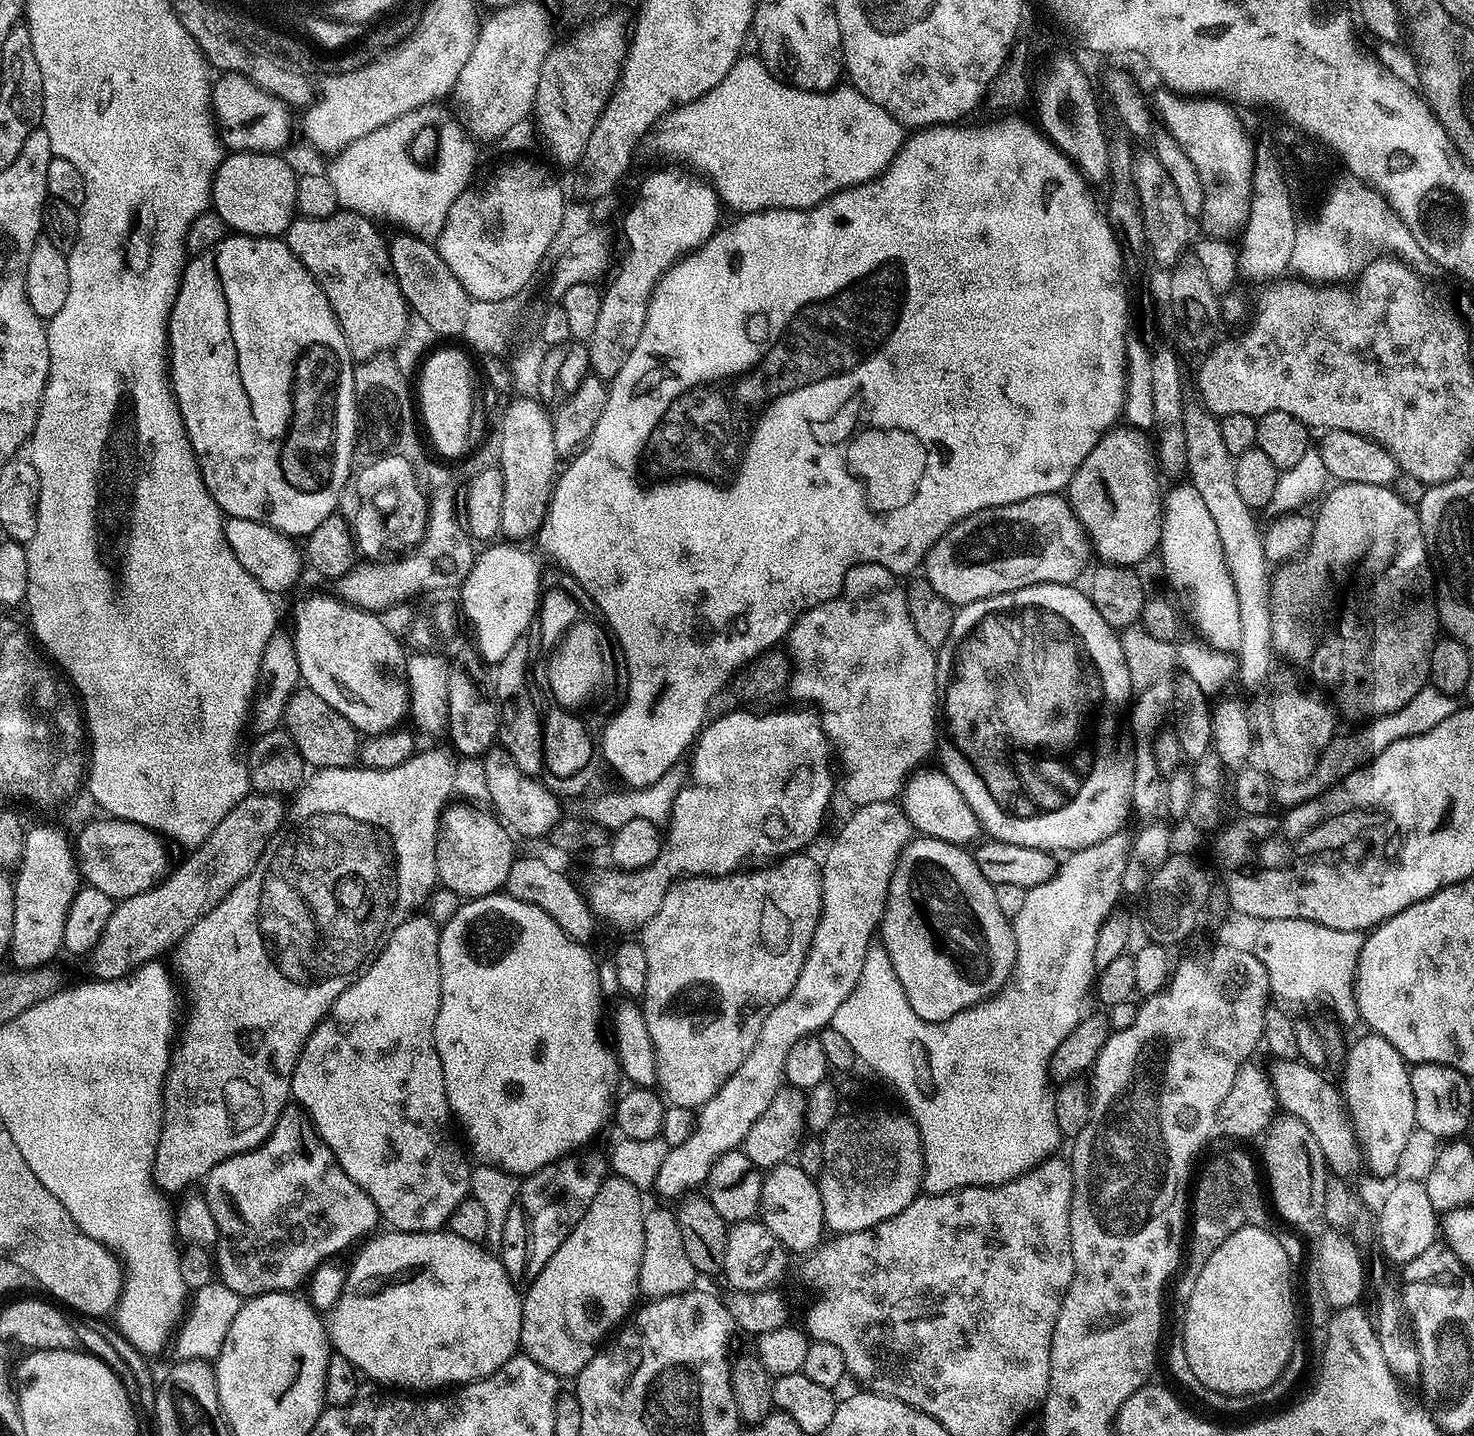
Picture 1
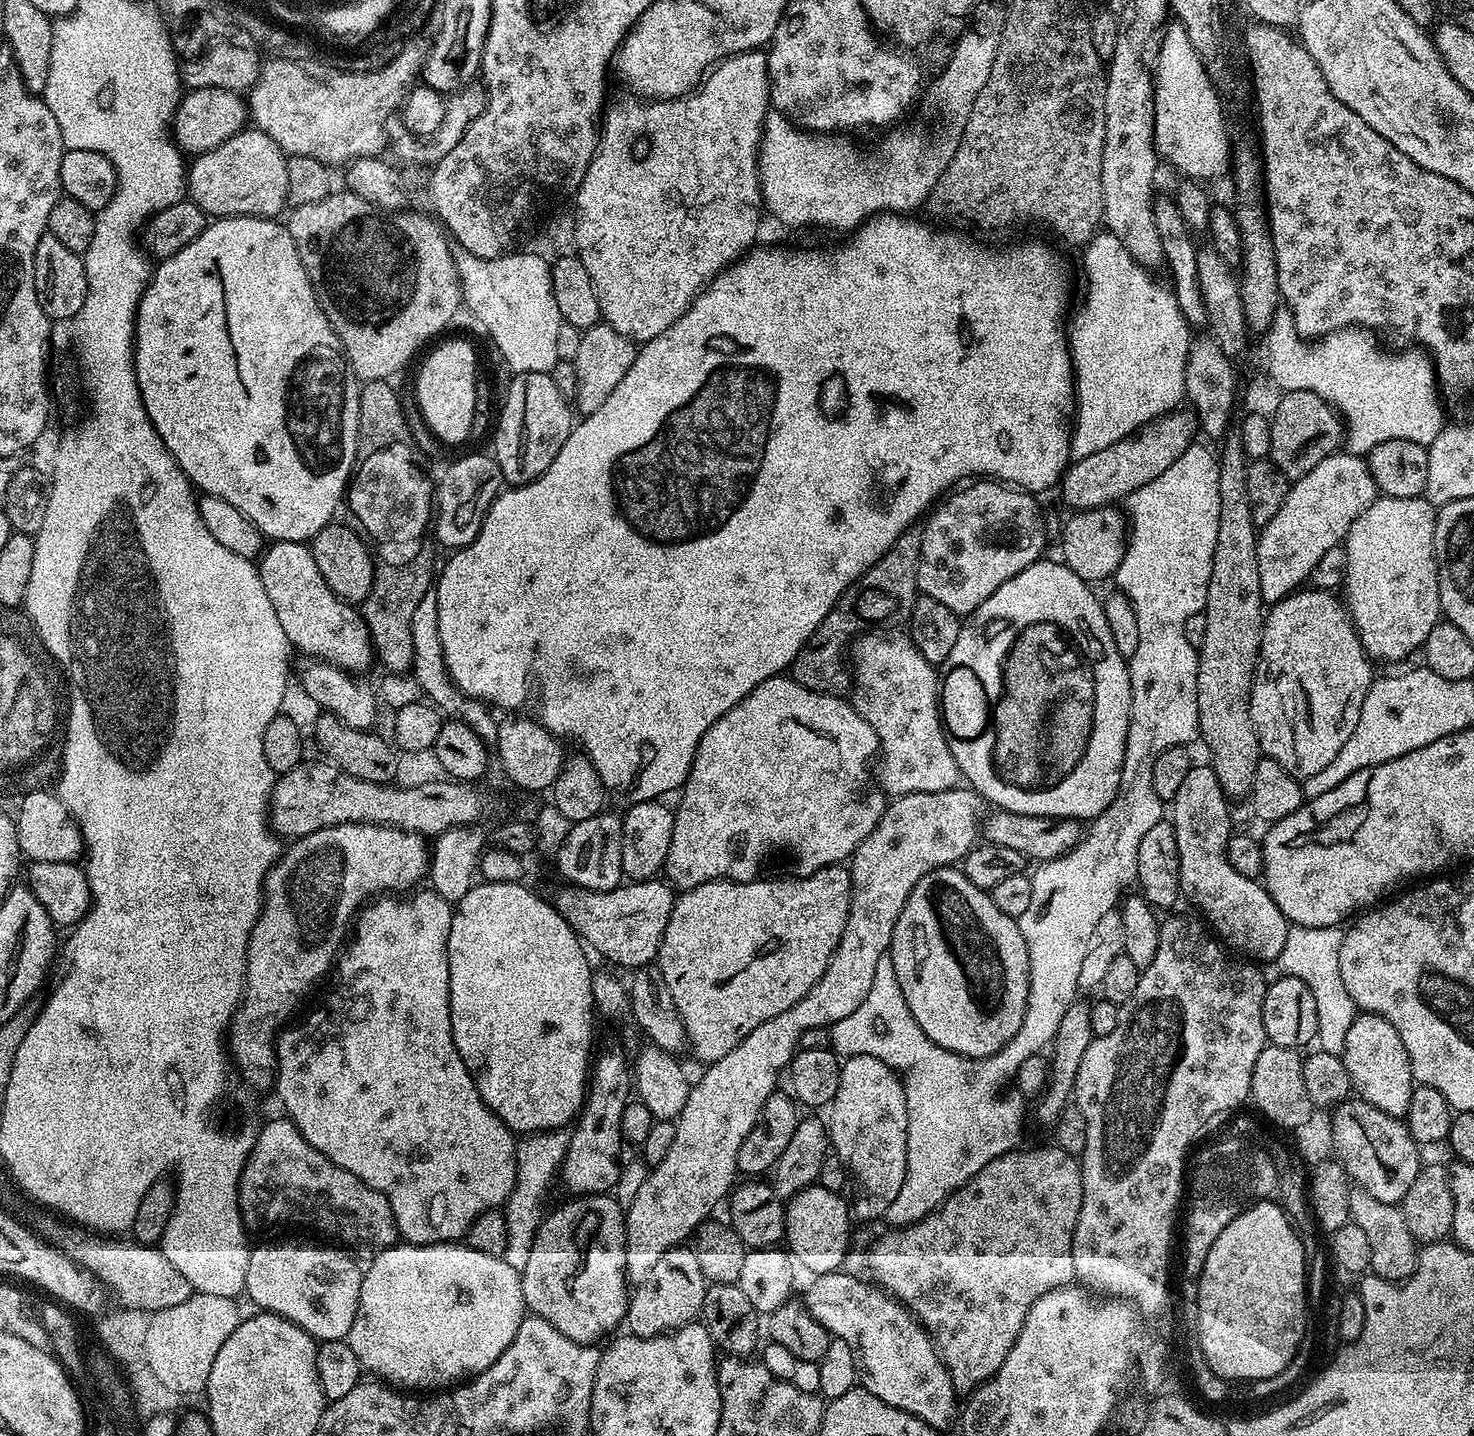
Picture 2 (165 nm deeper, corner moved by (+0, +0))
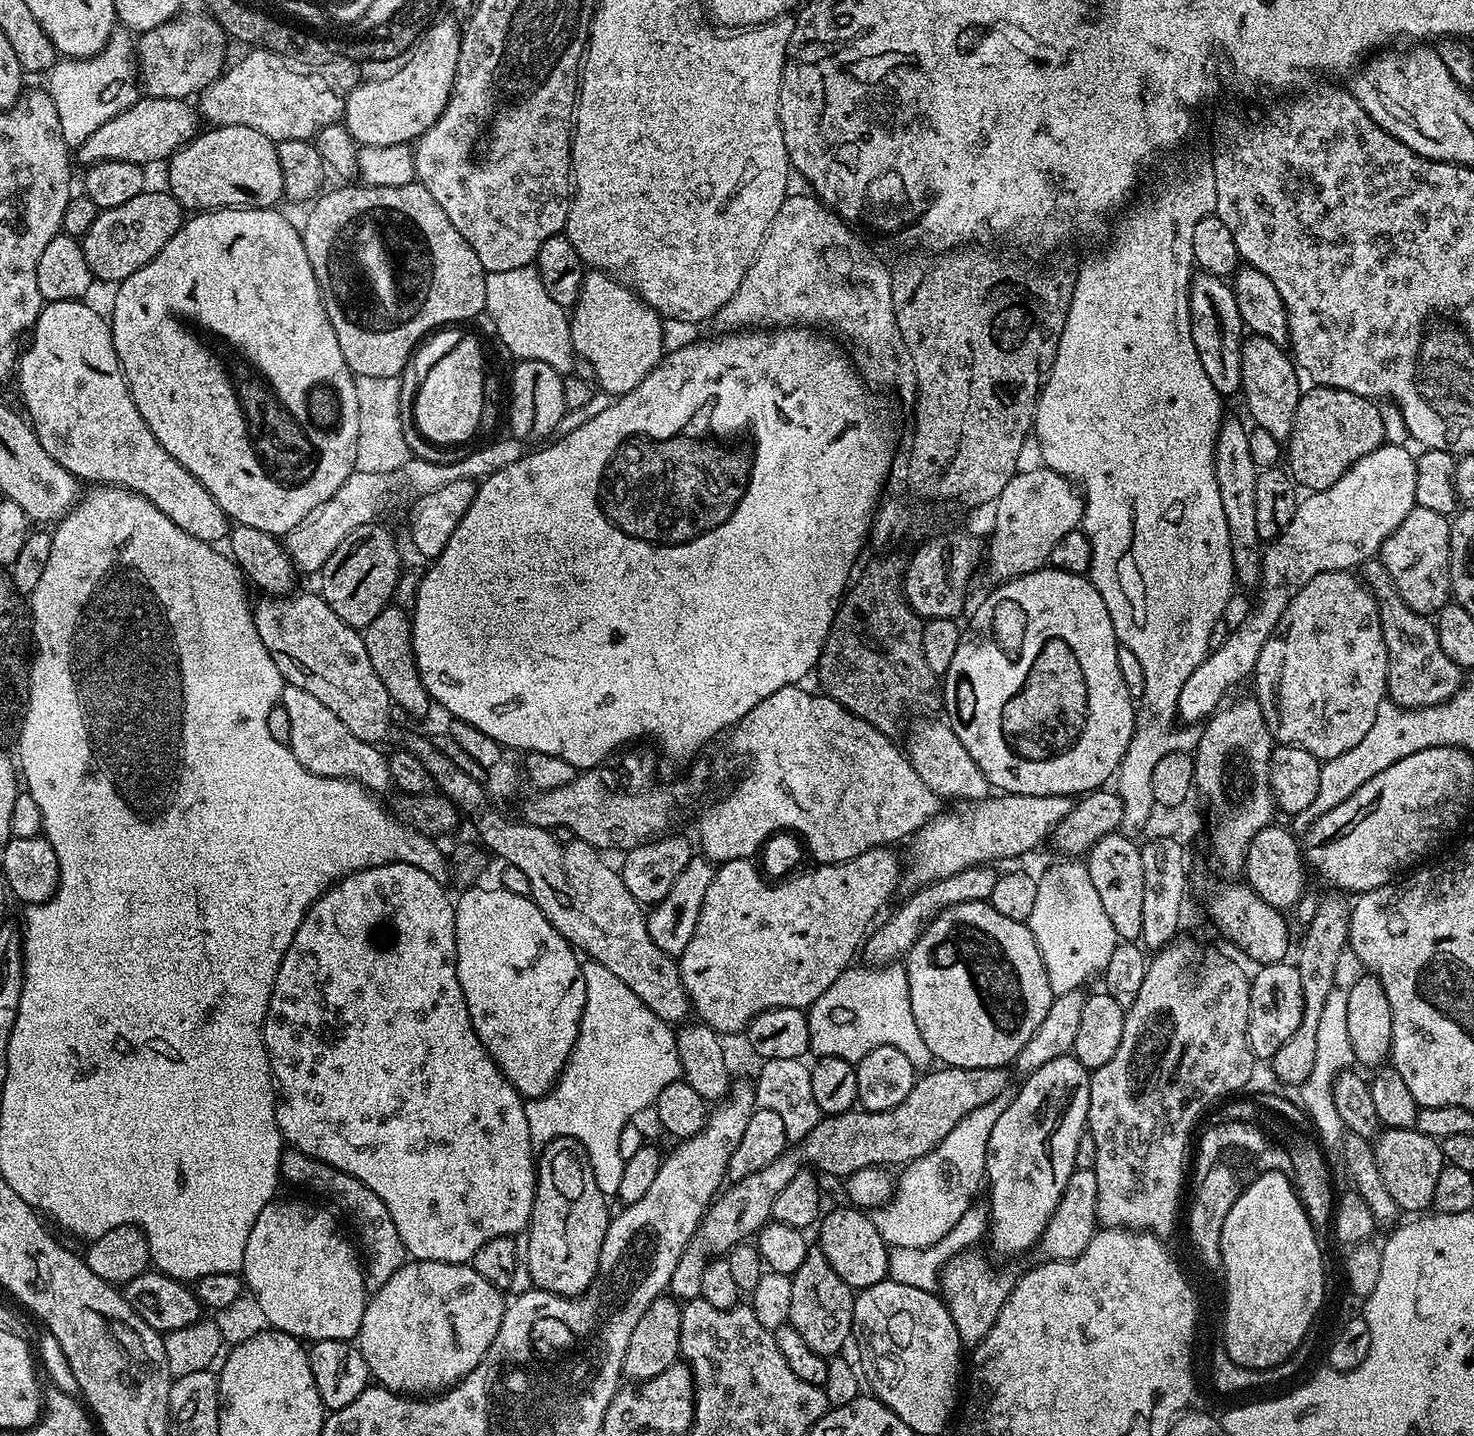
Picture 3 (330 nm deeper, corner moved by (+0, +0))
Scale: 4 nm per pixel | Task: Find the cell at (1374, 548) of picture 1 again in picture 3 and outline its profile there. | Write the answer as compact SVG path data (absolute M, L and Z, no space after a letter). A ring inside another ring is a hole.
M1415 507L1406 514L1402 526L1386 538L1380 547L1378 558L1386 566L1398 594L1410 606L1410 610L1435 614L1449 603L1452 575L1450 574L1450 530L1449 517L1434 510Z

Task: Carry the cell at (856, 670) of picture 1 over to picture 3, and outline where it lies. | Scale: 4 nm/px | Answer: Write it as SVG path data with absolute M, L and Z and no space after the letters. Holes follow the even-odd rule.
M920 720L916 725L909 727L906 732L908 736L908 748L906 755L909 762L918 770L922 782L930 786L937 796L945 801L967 802L969 800L984 800L990 795L990 785L987 778L978 770L978 762L966 754L966 746L958 742L951 723L940 720Z

